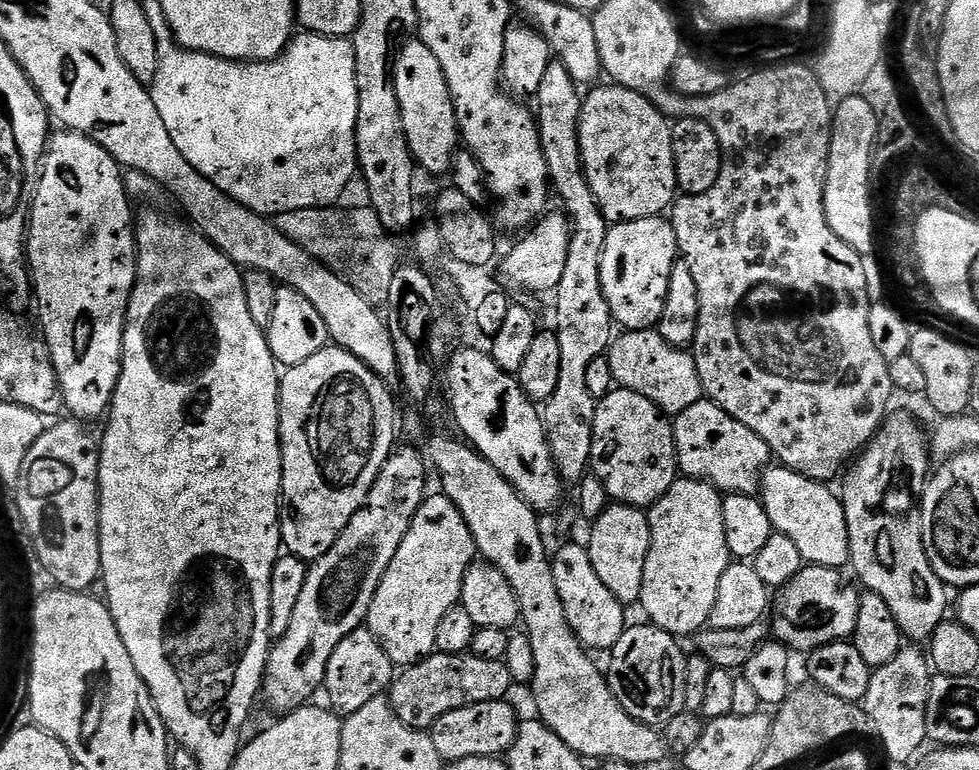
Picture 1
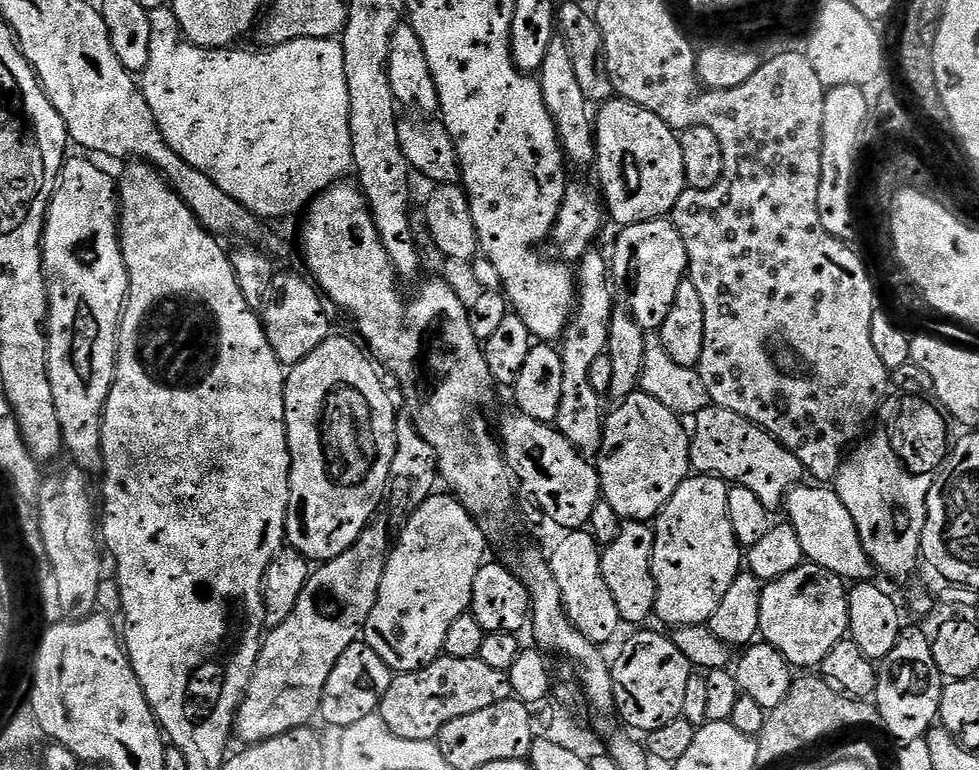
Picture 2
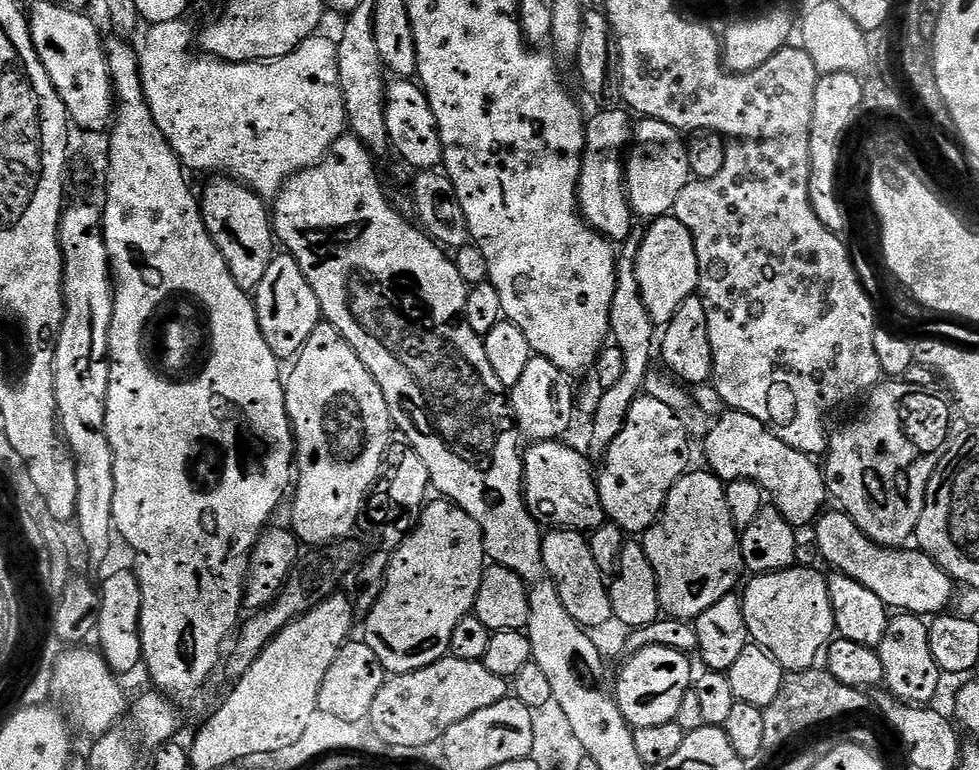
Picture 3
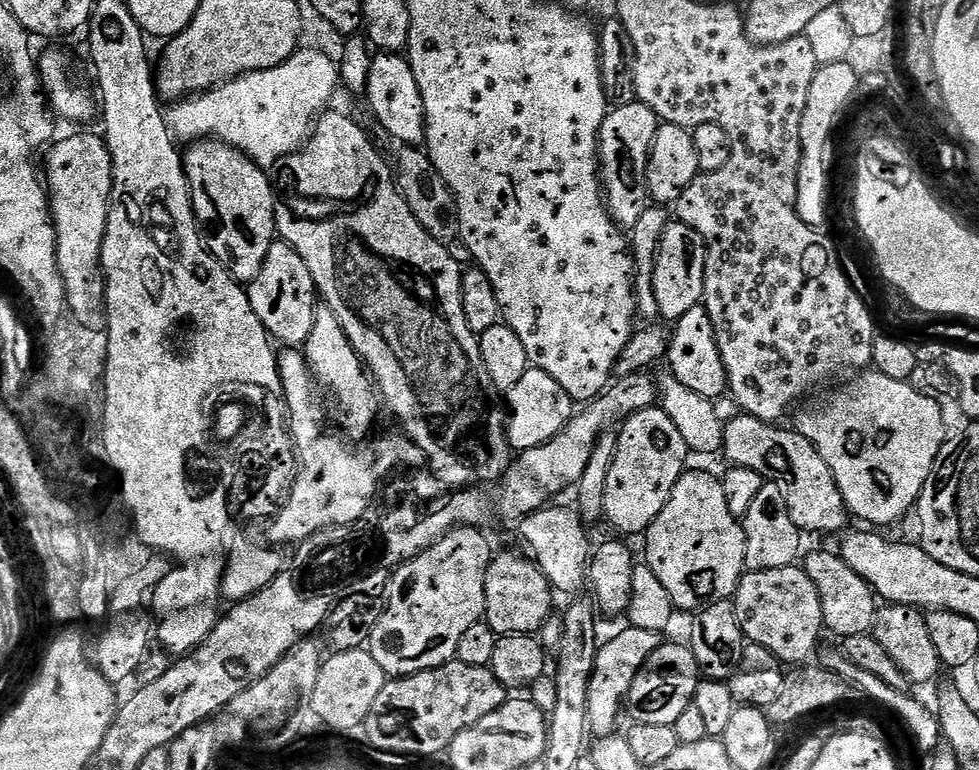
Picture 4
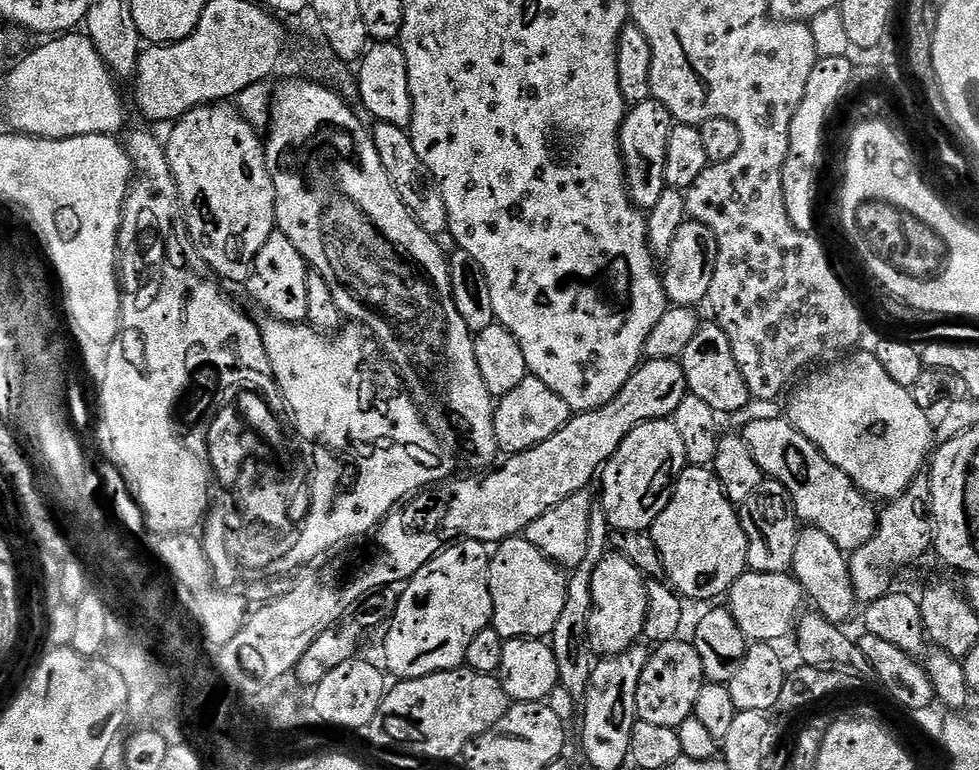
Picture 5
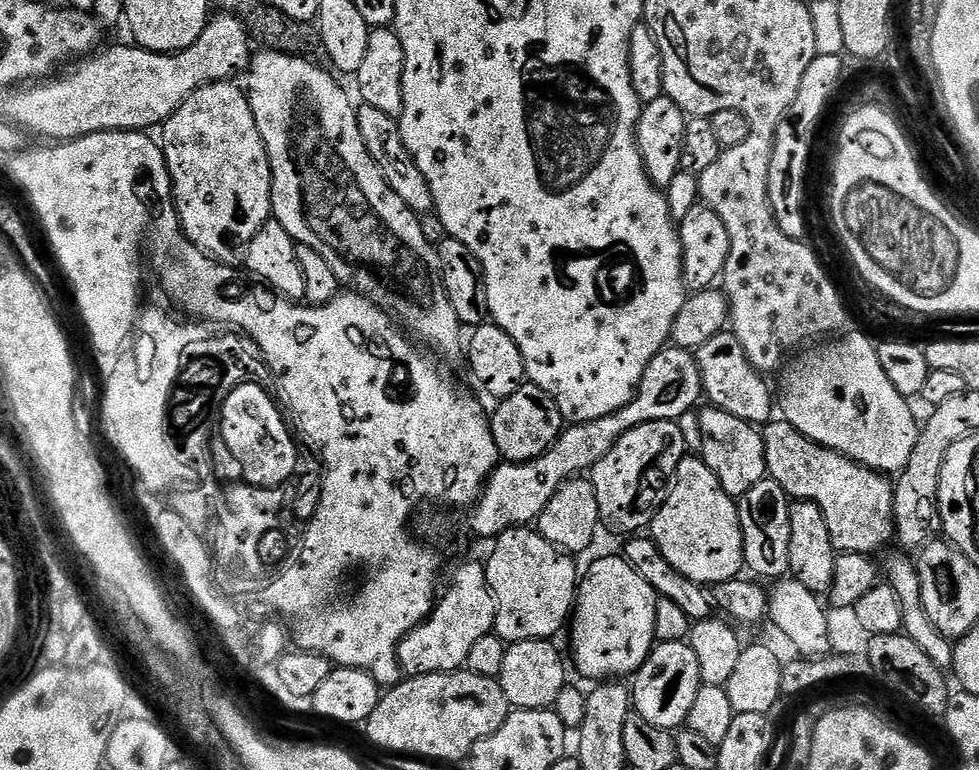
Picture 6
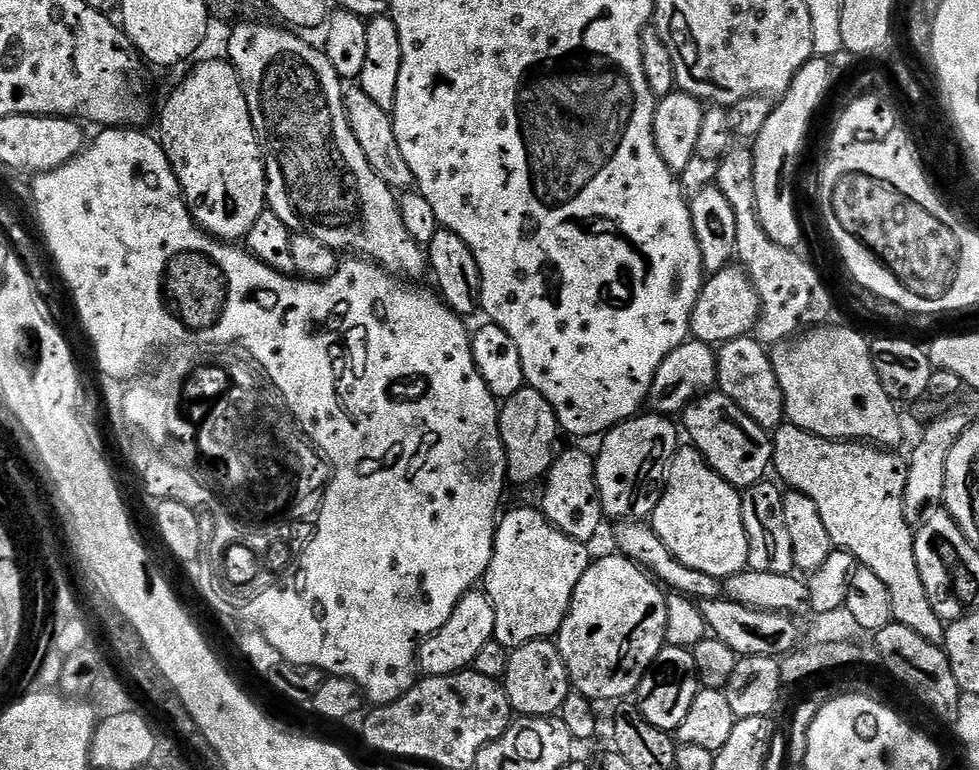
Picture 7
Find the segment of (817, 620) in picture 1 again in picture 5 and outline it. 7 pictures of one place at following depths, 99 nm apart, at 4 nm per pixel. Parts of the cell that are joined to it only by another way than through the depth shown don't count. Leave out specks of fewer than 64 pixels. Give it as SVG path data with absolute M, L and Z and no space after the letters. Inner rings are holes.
M746 570L726 593L728 613L738 622L738 630L742 630L749 642L777 642L783 636L791 637L805 607L803 604L806 604L806 597L802 586L788 572Z

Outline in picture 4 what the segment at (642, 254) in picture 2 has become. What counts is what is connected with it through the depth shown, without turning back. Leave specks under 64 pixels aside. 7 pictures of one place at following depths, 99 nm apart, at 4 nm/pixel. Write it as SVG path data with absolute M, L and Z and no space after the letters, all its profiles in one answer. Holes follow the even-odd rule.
M670 222L660 239L656 265L654 266L654 298L658 298L658 310L665 321L675 322L686 314L686 310L694 310L704 299L704 275L706 274L706 246L704 240L690 226L679 222Z

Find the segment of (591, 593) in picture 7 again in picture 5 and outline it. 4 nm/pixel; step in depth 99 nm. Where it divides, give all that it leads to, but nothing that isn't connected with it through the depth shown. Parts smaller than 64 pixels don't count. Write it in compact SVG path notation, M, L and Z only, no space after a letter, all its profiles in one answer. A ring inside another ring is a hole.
M609 551L590 573L592 608L588 618L588 641L591 651L601 657L618 655L643 637L648 605L648 587L643 572L615 551Z

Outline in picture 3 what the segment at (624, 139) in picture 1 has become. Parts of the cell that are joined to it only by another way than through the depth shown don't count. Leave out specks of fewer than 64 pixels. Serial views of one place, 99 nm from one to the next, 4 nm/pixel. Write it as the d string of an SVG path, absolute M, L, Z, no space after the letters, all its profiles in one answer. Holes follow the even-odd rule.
M641 119L635 125L634 139L626 156L624 183L628 186L628 200L637 217L669 215L678 202L678 194L693 179L685 137L666 122Z

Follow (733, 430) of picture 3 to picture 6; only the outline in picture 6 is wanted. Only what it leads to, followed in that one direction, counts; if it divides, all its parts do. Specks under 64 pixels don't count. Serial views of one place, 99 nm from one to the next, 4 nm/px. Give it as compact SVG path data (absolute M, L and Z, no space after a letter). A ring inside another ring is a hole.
M783 418L773 419L763 425L764 453L768 476L782 486L793 501L809 500L822 510L822 518L826 518L826 530L830 530L830 542L837 553L860 552L864 556L876 554L879 548L884 548L894 540L896 530L896 515L894 514L894 484L887 475L875 472L862 464L856 464L841 452L831 452L810 438L806 438L794 426L790 426Z

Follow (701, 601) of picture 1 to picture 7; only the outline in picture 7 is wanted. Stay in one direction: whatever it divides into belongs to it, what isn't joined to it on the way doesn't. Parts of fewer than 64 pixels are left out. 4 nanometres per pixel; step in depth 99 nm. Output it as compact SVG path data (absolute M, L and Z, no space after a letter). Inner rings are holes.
M691 446L677 447L672 455L662 485L660 501L651 514L652 528L666 542L670 554L678 558L690 570L702 570L702 574L710 574L717 578L727 578L745 571L748 568L748 539L746 526L742 522L741 493L730 482L726 482L711 466L697 448Z

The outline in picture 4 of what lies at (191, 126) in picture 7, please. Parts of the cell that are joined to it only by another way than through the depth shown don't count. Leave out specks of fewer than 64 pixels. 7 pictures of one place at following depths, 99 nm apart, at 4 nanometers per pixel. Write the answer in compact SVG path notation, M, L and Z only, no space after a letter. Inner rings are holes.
M215 138L189 143L187 148L188 153L185 151L182 156L184 173L188 179L192 209L196 215L200 238L211 256L233 278L241 282L251 282L258 274L258 270L262 270L262 262L266 262L266 254L270 254L270 246L278 236L273 181L268 181L269 173L258 167L249 156L228 144L221 144Z

